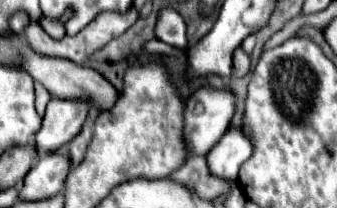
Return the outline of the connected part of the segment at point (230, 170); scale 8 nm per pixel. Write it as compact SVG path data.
M229 129L221 141L207 153L207 167L211 175L221 179L223 183L237 181L237 171L245 157L249 157L253 147L249 145L249 139L241 133L241 129Z

